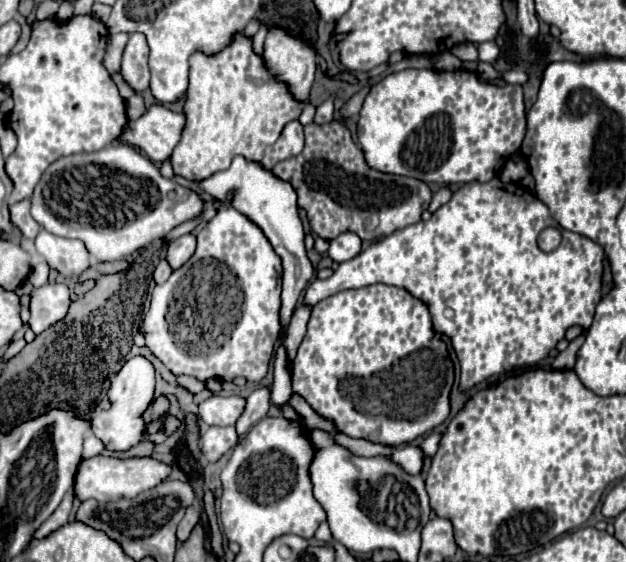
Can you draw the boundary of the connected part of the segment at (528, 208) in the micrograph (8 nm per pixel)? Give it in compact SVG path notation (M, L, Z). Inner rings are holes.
M500 178L484 184L468 182L456 190L450 202L438 208L428 222L416 222L408 228L396 230L390 236L372 242L356 258L342 262L330 278L312 280L302 304L316 306L320 300L336 292L364 288L378 282L406 288L414 298L428 306L434 332L450 336L452 348L460 360L458 388L460 392L466 392L496 374L538 364L564 338L570 326L588 328L592 324L594 308L600 302L604 252L600 244L564 228L560 228L562 244L550 254L542 252L536 240L548 226L560 228L548 206L528 194L522 186L504 184Z

